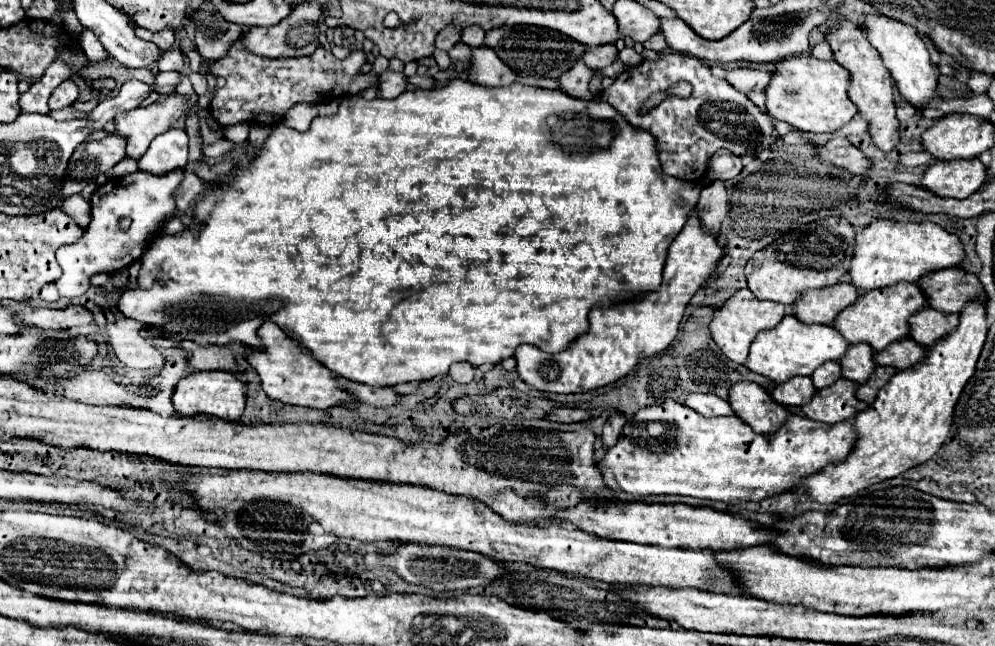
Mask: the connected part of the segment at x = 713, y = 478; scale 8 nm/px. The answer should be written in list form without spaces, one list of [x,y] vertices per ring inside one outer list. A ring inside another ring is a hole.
[[[665,400],[659,406],[641,408],[625,426],[623,432],[611,448],[605,450],[603,460],[597,464],[599,470],[611,470],[617,484],[623,492],[645,498],[645,496],[661,496],[661,494],[681,494],[693,498],[705,498],[713,502],[725,504],[741,504],[747,500],[763,500],[775,496],[785,490],[793,490],[803,476],[809,472],[817,472],[829,462],[843,460],[855,444],[855,432],[851,422],[839,424],[823,424],[801,416],[791,416],[777,432],[773,434],[755,434],[749,424],[745,424],[737,416],[723,416],[723,418],[705,418],[691,410],[685,404],[675,400]],[[649,422],[657,422],[663,426],[659,436],[651,436],[647,430]]]

